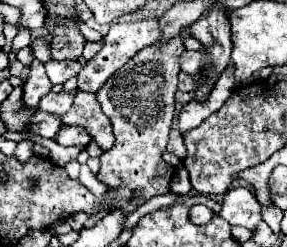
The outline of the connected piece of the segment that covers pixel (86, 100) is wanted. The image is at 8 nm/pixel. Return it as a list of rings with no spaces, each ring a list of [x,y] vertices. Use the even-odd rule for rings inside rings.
[[[78,93],[72,109],[64,115],[64,121],[66,125],[84,127],[92,135],[92,139],[98,143],[100,149],[110,149],[114,145],[110,121],[102,113],[100,103],[96,101],[94,93]]]

